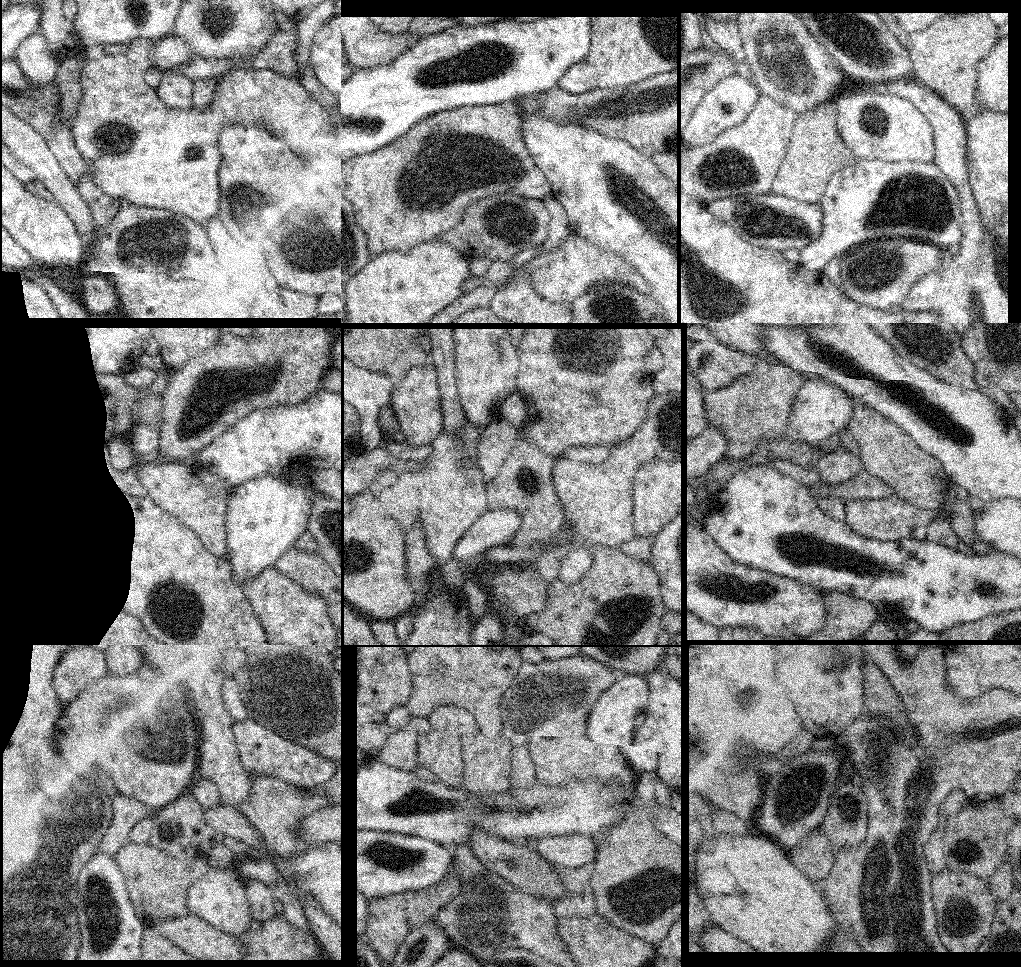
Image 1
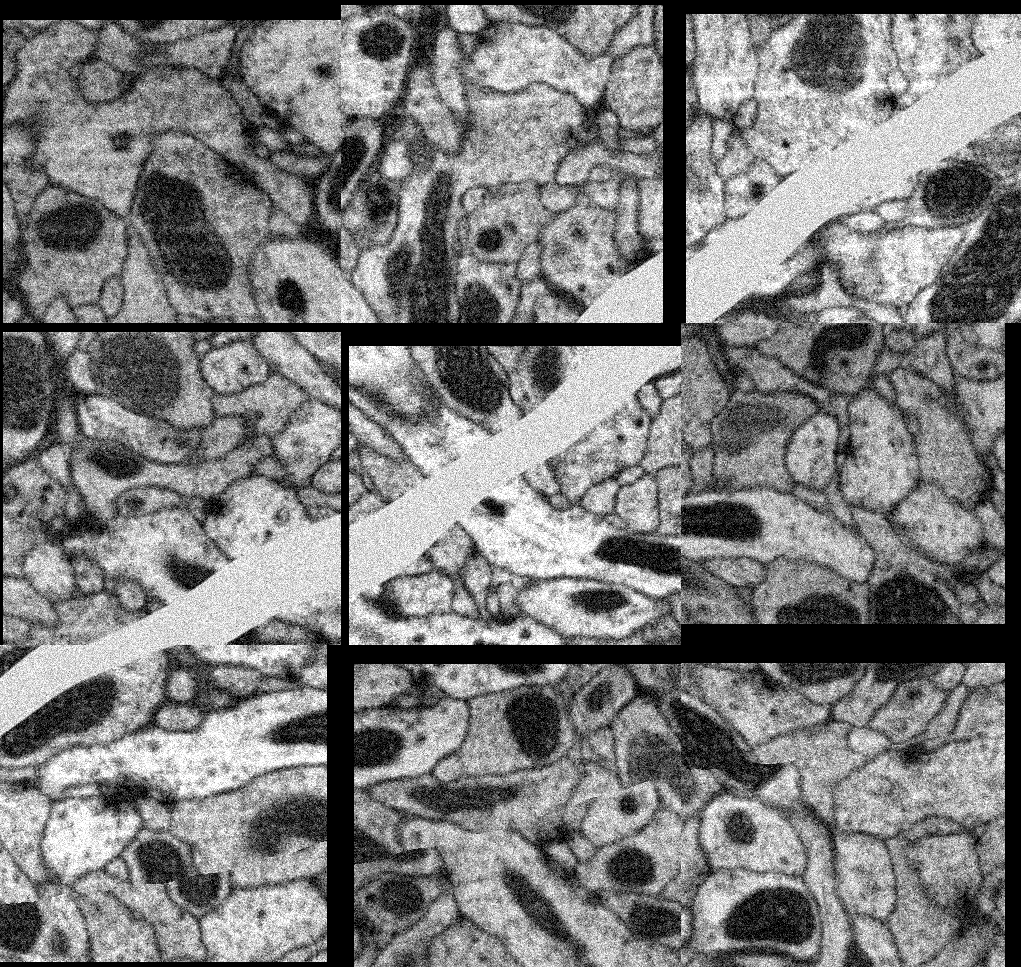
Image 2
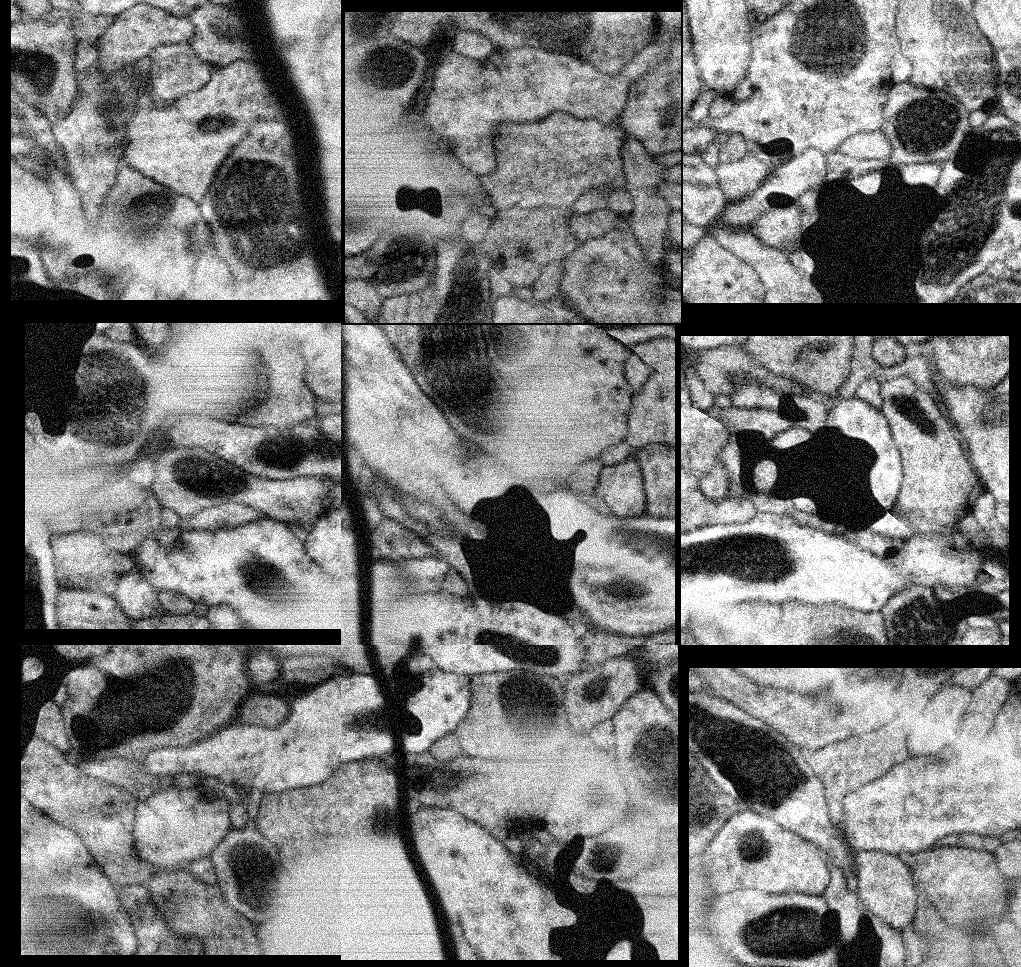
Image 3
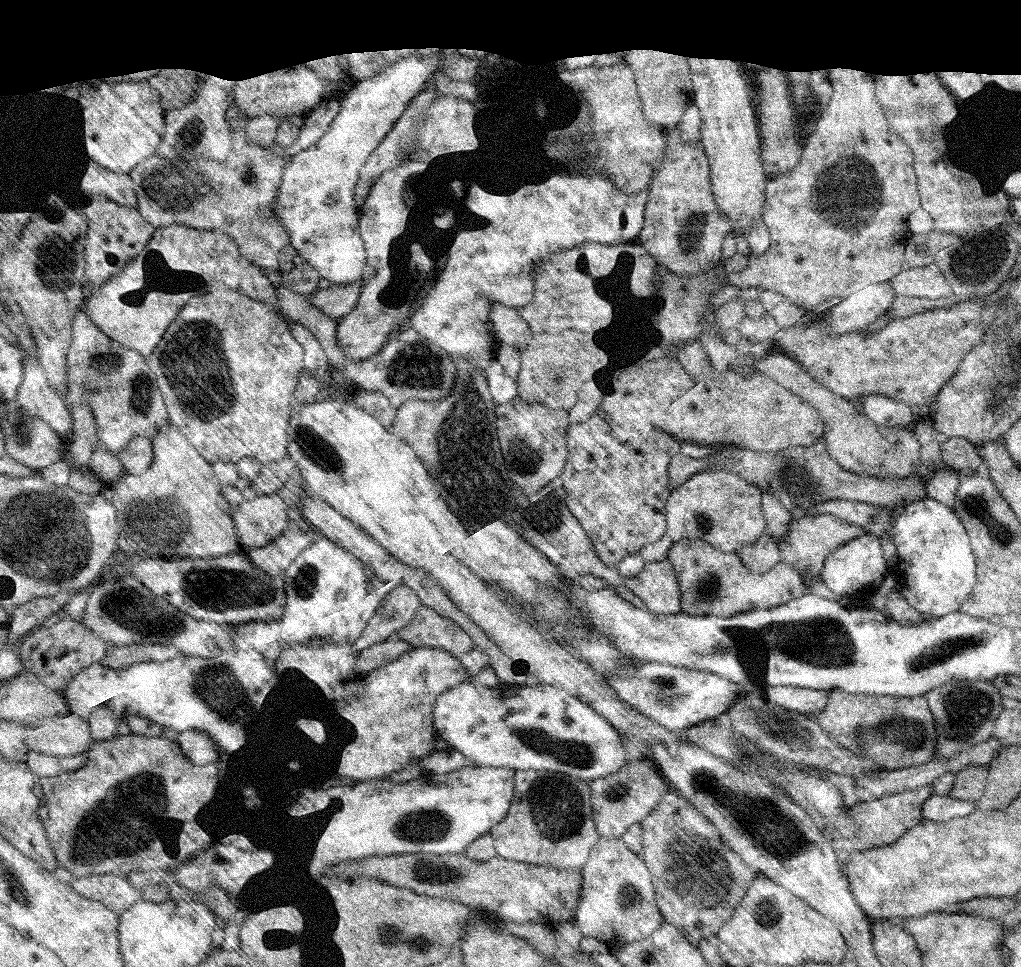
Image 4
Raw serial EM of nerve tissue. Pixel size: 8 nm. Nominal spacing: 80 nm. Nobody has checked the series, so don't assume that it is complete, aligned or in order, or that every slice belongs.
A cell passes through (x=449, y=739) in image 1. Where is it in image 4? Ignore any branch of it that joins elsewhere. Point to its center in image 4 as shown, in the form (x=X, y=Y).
(x=458, y=439)

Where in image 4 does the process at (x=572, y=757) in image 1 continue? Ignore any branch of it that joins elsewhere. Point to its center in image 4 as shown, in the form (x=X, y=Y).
(x=810, y=540)

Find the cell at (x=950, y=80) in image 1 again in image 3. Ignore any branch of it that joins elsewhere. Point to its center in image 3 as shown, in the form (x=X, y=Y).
(x=845, y=766)

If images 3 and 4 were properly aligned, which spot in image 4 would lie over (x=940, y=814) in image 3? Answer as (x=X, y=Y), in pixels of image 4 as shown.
(x=950, y=881)

